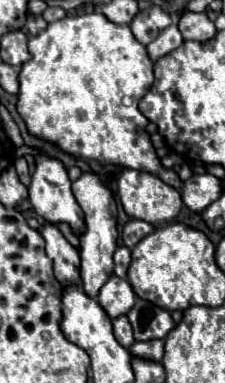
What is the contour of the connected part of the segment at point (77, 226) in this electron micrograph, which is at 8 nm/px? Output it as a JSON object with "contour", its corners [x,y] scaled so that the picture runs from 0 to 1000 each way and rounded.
{"contour":[[[129,384],[76,389],[76,410],[120,405],[120,399],[147,399],[156,420],[164,420],[164,441],[156,441],[156,452],[138,462],[138,483],[129,483],[129,525],[138,525],[156,556],[173,567],[191,567],[227,587],[298,582],[333,614],[360,614],[378,603],[378,572],[369,572],[360,540],[342,535],[342,525],[333,525],[333,514],[316,504],[316,473],[298,462],[298,446],[289,446],[280,426],[253,420],[253,415],[227,415],[209,405],[182,405],[182,399],[164,399],[164,394],[129,389]]]}

